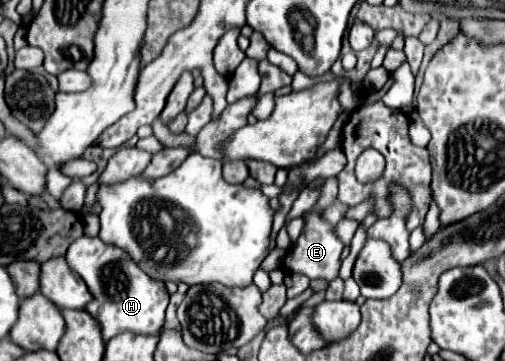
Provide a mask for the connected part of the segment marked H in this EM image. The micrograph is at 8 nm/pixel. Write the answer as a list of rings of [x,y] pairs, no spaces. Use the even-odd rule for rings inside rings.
[[[83,235],[75,243],[71,243],[65,257],[69,267],[81,275],[95,297],[95,301],[87,305],[87,311],[99,321],[105,341],[123,331],[157,333],[163,329],[165,309],[169,305],[167,287],[163,281],[145,275],[145,271],[139,269],[139,265],[127,255],[127,251],[103,243],[99,237]]]

